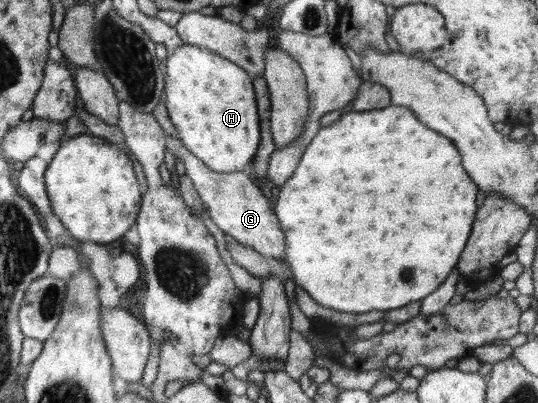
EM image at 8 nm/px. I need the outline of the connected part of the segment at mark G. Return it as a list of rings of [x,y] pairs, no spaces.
[[[166,136],[166,151],[182,160],[185,175],[192,179],[196,191],[203,201],[203,205],[210,213],[210,219],[222,229],[225,234],[231,235],[242,245],[251,247],[264,257],[281,259],[285,257],[285,237],[275,214],[274,208],[268,198],[262,194],[261,189],[250,179],[248,171],[234,173],[216,173],[207,165],[201,163],[186,147],[182,141],[173,136]]]

